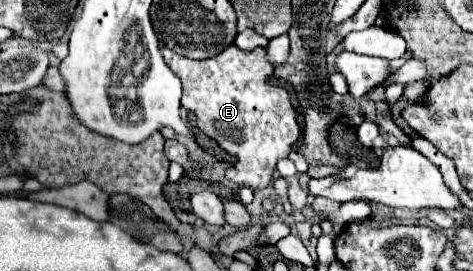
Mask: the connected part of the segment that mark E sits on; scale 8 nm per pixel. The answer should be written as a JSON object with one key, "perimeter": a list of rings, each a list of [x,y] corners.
{"perimeter":[[[231,45],[205,61],[191,61],[167,47],[161,49],[161,55],[169,69],[183,81],[181,105],[195,113],[197,127],[229,155],[237,157],[239,167],[231,167],[227,179],[253,191],[265,189],[271,183],[277,161],[289,155],[301,135],[289,93],[269,83],[273,67],[265,59],[265,49],[241,51]]]}

